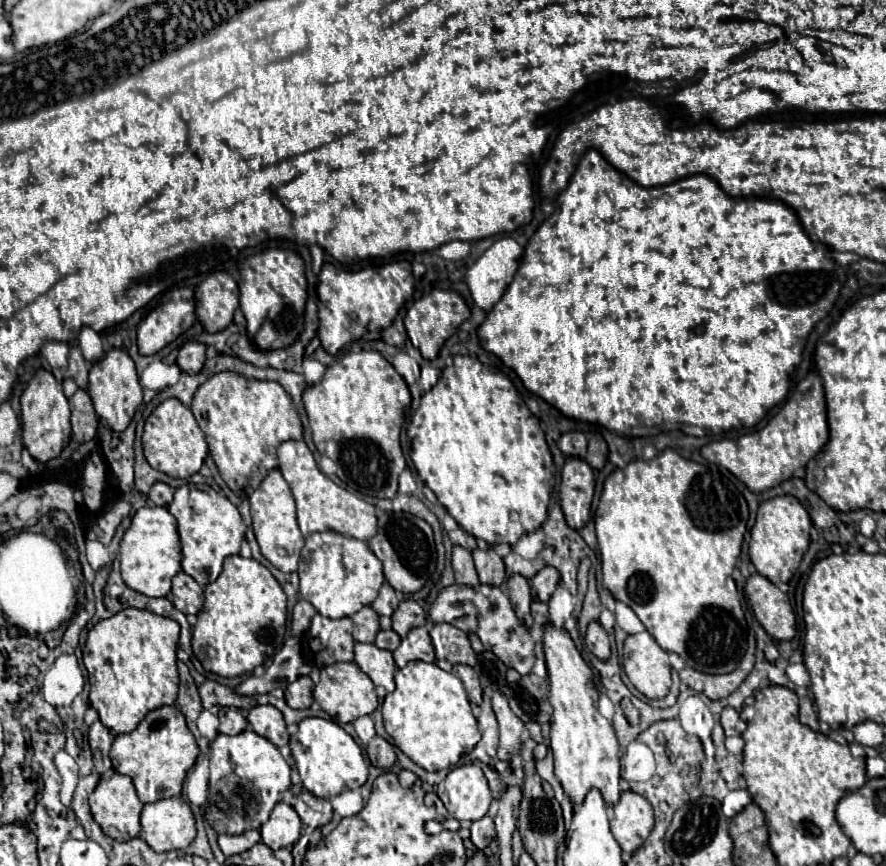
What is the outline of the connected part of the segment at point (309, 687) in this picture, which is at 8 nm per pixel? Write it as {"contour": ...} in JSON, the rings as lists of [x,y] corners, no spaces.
{"contour":[[[299,677],[285,689],[285,701],[291,709],[307,709],[313,703],[313,681],[311,677]]]}

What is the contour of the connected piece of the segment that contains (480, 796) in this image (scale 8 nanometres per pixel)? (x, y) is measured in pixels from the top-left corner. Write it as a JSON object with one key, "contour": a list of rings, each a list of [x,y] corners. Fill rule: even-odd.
{"contour":[[[473,763],[451,769],[437,785],[436,794],[457,821],[477,821],[485,817],[493,801],[481,767]]]}

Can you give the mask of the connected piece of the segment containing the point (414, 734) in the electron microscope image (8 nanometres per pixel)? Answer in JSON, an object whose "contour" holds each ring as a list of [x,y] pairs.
{"contour":[[[411,661],[407,667],[397,669],[395,673],[395,691],[387,693],[383,701],[383,723],[385,731],[393,737],[393,743],[419,767],[425,771],[439,771],[447,769],[459,763],[463,755],[473,751],[473,747],[479,743],[481,733],[477,729],[477,721],[471,713],[471,703],[467,699],[465,687],[459,677],[453,673],[447,673],[439,669],[435,663],[425,663],[425,661]]]}

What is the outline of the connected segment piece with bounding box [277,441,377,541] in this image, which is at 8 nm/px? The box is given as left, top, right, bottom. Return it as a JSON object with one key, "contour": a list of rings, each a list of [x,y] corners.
{"contour":[[[305,441],[281,443],[277,449],[277,457],[279,457],[279,471],[289,483],[297,503],[297,523],[303,537],[309,537],[311,533],[321,533],[321,531],[335,531],[341,535],[355,537],[359,541],[369,541],[371,537],[375,537],[377,533],[375,507],[355,497],[353,493],[345,491],[343,487],[335,485],[325,473],[321,473]]]}

